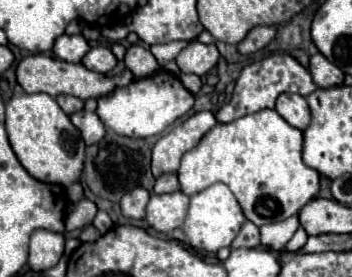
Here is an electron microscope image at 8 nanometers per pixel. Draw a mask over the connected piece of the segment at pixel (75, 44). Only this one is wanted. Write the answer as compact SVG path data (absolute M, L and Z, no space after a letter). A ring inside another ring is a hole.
M63 34L61 38L55 40L55 46L53 46L53 54L65 62L81 62L87 50L89 50L89 44L81 34L77 36Z

